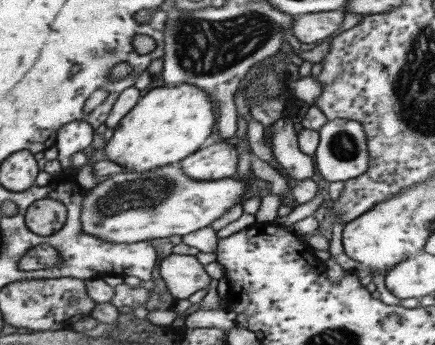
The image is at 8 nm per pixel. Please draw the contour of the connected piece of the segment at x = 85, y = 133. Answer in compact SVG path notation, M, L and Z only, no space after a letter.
M76 119L56 131L54 145L58 150L57 160L62 170L70 168L70 157L74 153L81 152L90 144L93 130L87 122Z

